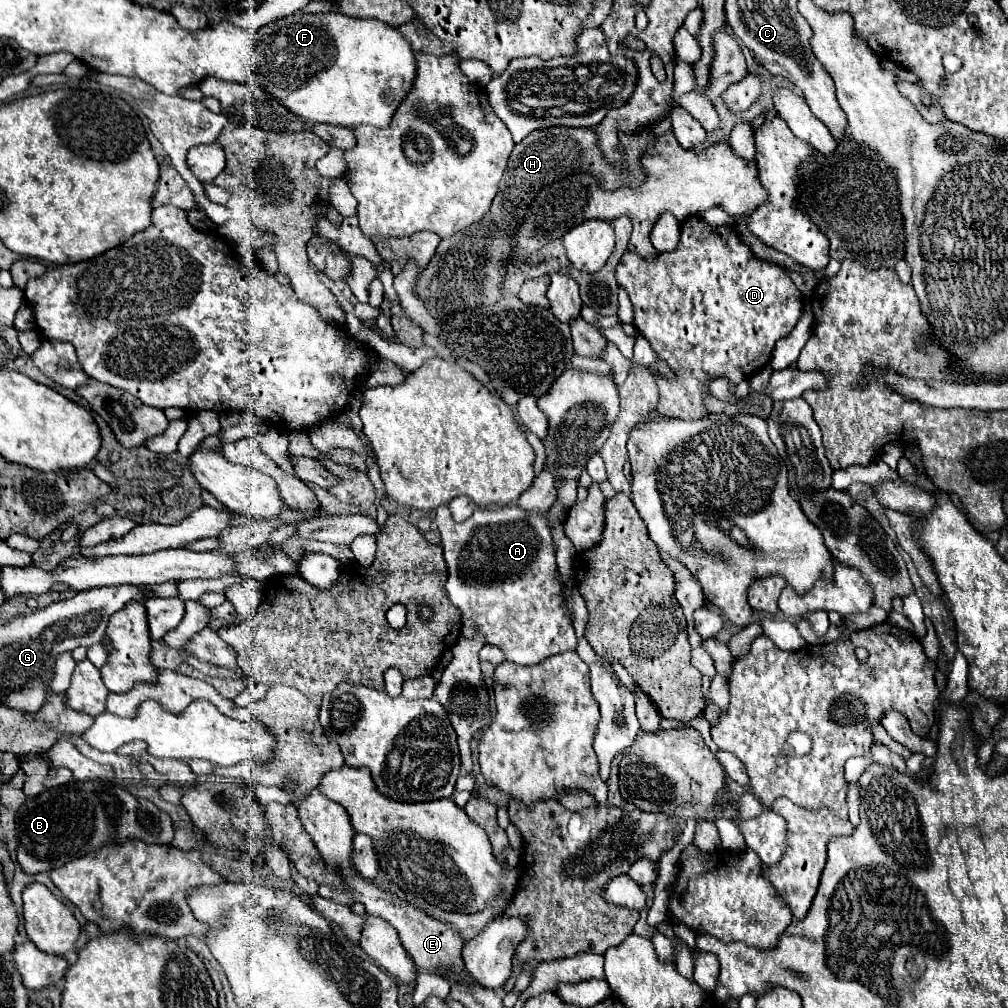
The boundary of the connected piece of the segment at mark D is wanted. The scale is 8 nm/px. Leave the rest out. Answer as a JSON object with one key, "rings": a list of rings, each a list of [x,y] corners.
{"rings":[[[698,216],[682,222],[680,246],[674,252],[660,254],[656,260],[644,260],[638,254],[626,252],[616,266],[616,282],[628,290],[636,330],[676,374],[674,380],[668,380],[650,368],[660,392],[656,412],[668,418],[698,420],[708,416],[704,394],[700,394],[700,380],[708,382],[718,376],[726,376],[732,384],[748,380],[770,362],[774,344],[786,336],[802,316],[802,294],[782,268],[758,262],[736,232],[720,236],[708,230],[706,222]]]}

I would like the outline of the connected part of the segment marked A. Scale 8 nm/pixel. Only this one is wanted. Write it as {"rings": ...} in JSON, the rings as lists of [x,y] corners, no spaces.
{"rings":[[[442,506],[436,510],[434,518],[440,536],[444,558],[448,564],[448,582],[446,592],[452,604],[462,612],[462,636],[470,638],[474,634],[474,624],[486,636],[486,642],[498,646],[506,660],[518,662],[522,666],[538,664],[548,656],[576,650],[576,634],[570,622],[570,614],[564,608],[562,582],[556,572],[556,554],[554,542],[550,536],[550,524],[546,514],[528,512],[520,506],[502,506],[492,510],[476,508],[474,514],[464,522],[454,522],[450,508]]]}

